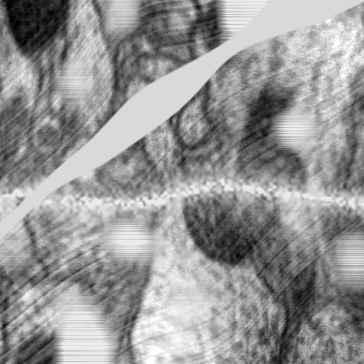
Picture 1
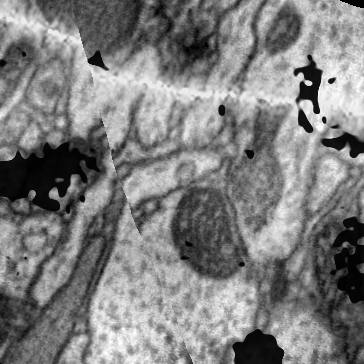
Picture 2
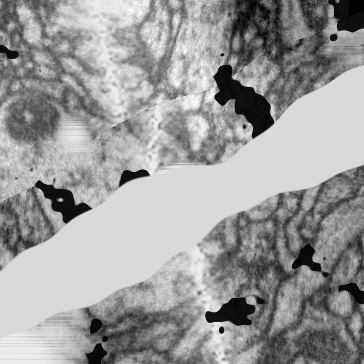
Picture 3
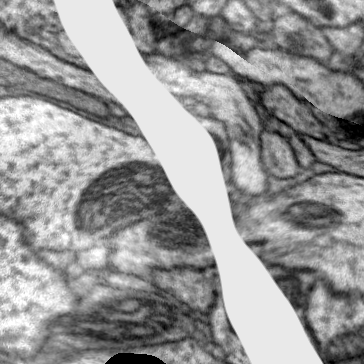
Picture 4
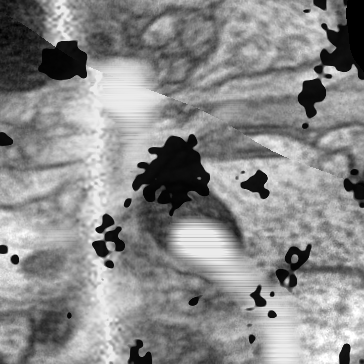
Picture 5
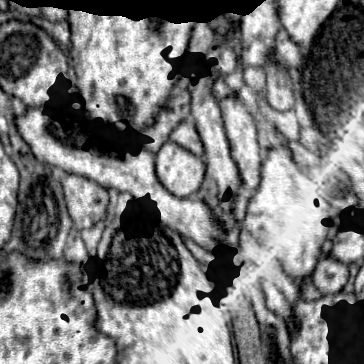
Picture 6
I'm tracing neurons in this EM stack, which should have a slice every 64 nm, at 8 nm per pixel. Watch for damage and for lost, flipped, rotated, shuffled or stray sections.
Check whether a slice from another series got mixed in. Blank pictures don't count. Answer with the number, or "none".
3

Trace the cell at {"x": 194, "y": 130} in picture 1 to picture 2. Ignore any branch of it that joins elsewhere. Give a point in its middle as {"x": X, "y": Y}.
{"x": 199, "y": 127}

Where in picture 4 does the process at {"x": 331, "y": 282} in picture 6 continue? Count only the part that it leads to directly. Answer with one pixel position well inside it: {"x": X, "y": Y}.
{"x": 183, "y": 14}

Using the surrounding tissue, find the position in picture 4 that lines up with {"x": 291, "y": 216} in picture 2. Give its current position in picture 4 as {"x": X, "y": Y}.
{"x": 150, "y": 269}

